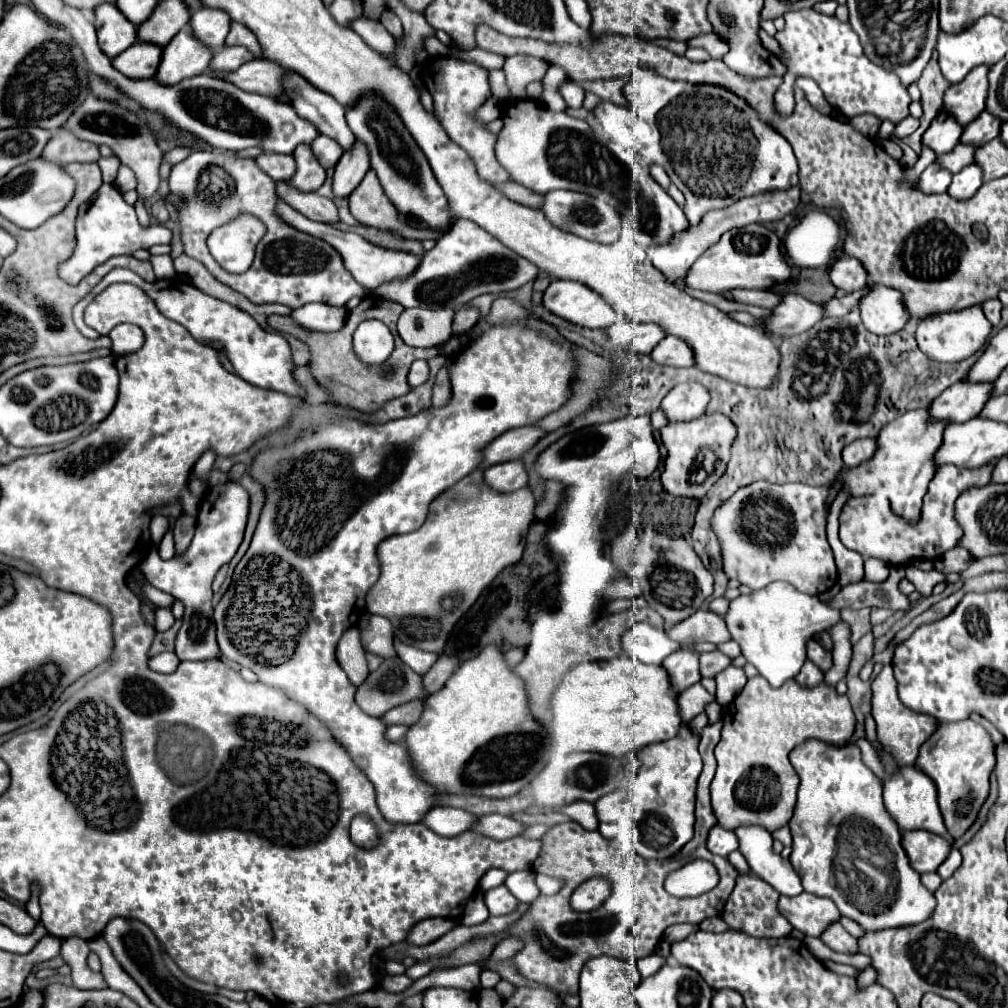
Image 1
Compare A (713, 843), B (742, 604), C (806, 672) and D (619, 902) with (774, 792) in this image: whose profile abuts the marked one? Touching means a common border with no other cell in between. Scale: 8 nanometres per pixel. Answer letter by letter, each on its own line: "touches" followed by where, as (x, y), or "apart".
A: touches (725, 827)
B: touches (770, 684)
C: touches (806, 687)
D: touches (714, 773)

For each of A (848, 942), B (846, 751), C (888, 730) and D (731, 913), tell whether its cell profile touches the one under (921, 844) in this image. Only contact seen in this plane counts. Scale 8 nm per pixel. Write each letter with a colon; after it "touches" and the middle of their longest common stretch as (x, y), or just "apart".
A: apart
B: touches (906, 855)
C: apart
D: apart

